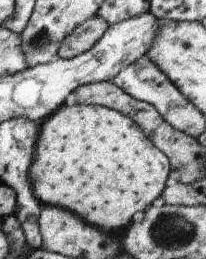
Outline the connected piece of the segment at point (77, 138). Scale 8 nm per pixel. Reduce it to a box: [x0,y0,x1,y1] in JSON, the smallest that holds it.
[29,105,170,232]

